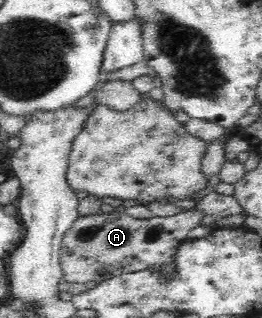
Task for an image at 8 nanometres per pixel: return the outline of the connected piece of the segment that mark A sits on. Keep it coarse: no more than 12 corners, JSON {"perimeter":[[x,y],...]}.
{"perimeter":[[206,213],[79,216],[62,278],[178,274],[178,248]]}

